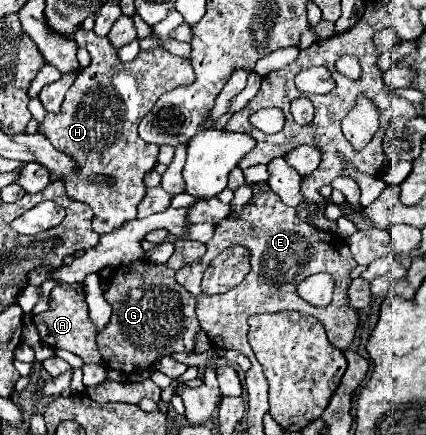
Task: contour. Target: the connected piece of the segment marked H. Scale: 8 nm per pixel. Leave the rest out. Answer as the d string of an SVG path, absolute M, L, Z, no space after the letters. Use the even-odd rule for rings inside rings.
M78 30L74 40L90 52L92 64L82 70L68 88L60 114L46 114L40 132L56 150L70 154L84 170L82 178L56 178L56 174L52 174L52 180L64 180L68 196L94 210L94 230L108 234L136 218L136 206L146 196L144 176L158 164L160 146L146 144L138 136L140 120L162 94L194 80L194 68L188 58L174 56L166 50L140 52L132 62L122 62L110 40L106 36L98 38L92 30ZM92 174L106 174L114 184L106 188L96 186L90 182Z

